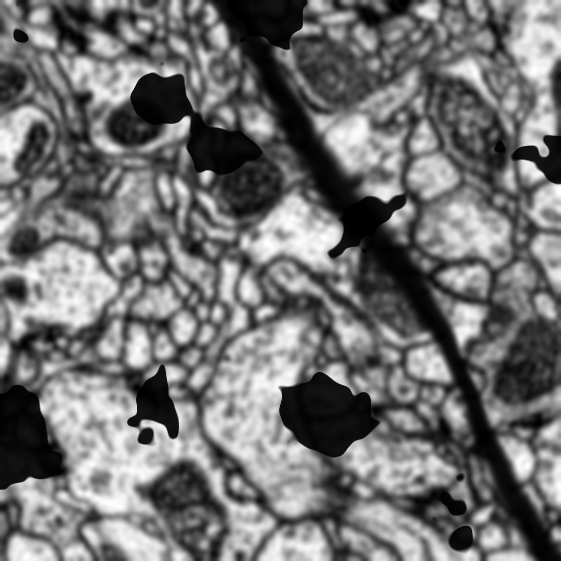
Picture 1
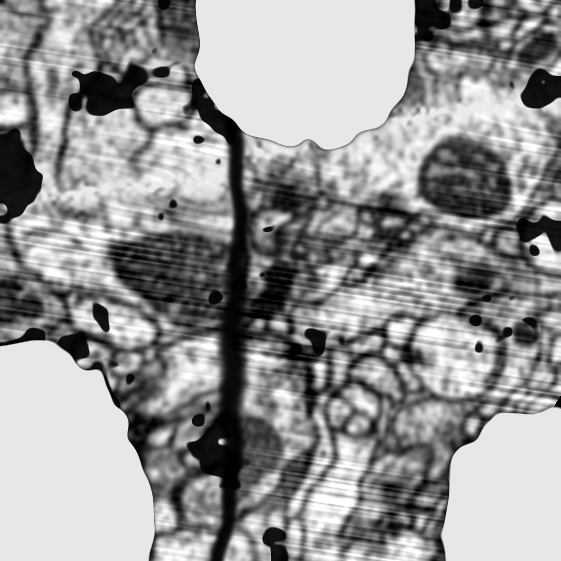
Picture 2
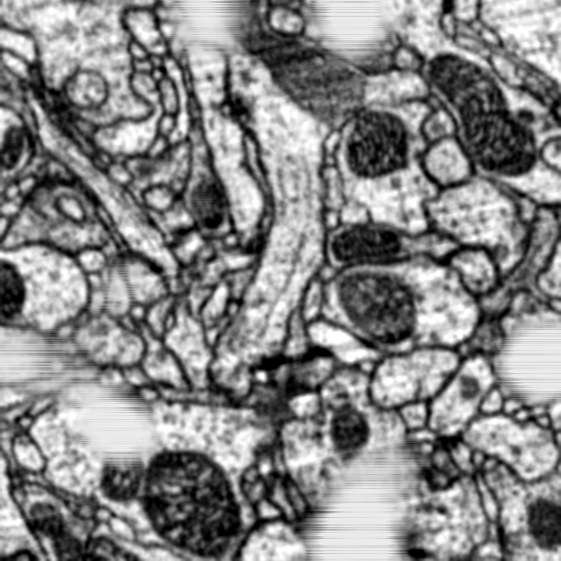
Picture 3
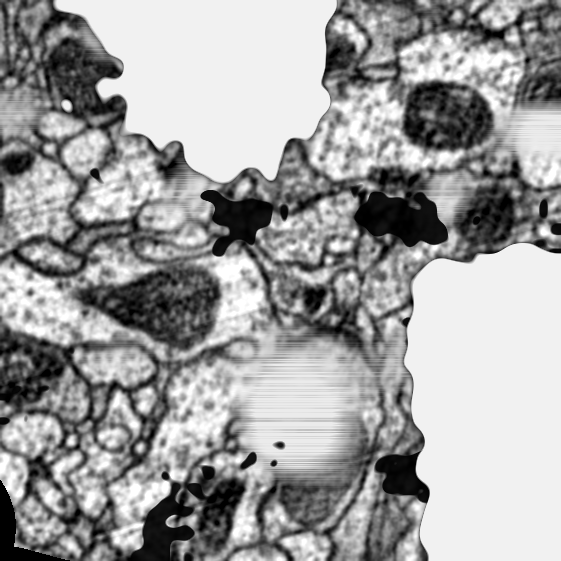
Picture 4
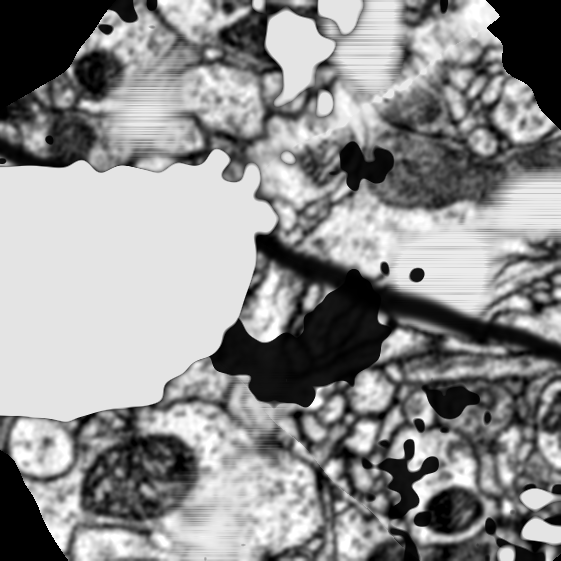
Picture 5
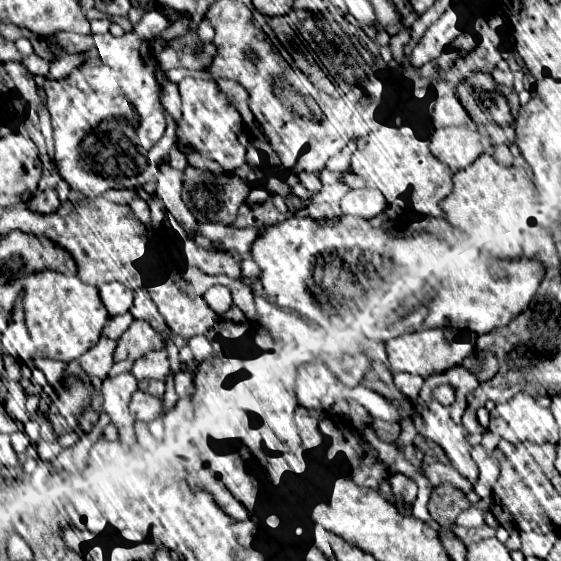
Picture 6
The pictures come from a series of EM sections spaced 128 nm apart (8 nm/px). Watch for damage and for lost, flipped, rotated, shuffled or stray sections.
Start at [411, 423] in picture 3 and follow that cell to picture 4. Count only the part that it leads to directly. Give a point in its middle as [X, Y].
[144, 399]

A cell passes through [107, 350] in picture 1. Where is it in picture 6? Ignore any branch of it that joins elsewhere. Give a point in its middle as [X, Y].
[97, 362]

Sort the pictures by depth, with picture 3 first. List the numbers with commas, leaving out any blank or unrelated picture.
3, 5, 1, 6, 2, 4

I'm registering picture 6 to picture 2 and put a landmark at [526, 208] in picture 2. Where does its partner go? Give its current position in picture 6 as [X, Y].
[48, 152]

